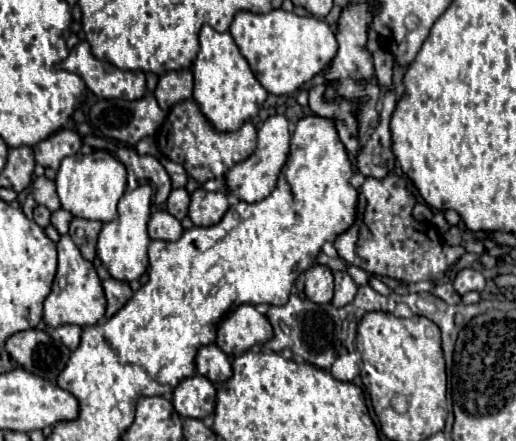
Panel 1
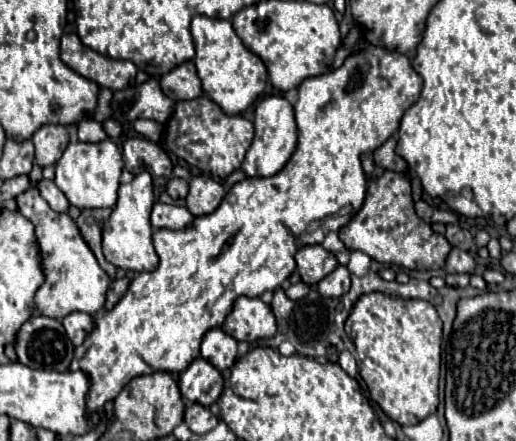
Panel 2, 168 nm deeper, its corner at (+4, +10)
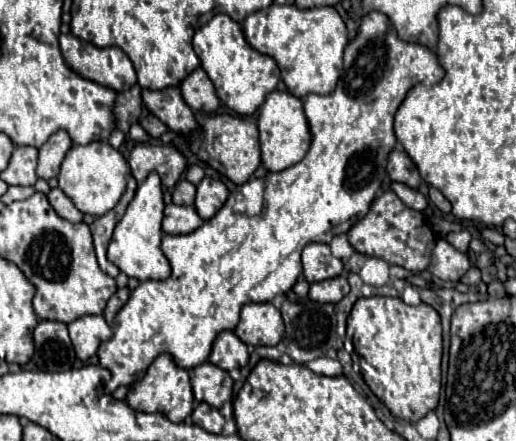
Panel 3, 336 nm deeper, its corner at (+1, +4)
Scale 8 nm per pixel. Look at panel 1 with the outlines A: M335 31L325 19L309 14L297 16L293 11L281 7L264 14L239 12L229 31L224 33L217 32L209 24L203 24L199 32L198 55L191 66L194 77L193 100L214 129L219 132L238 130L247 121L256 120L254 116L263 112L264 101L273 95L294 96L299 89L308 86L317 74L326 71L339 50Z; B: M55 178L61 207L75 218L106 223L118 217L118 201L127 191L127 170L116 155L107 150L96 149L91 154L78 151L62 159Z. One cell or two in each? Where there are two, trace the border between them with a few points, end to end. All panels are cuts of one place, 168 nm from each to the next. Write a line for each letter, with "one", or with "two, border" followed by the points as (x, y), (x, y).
A: two, border (229, 31), (241, 55), (247, 61), (251, 72), (270, 96)
B: one

